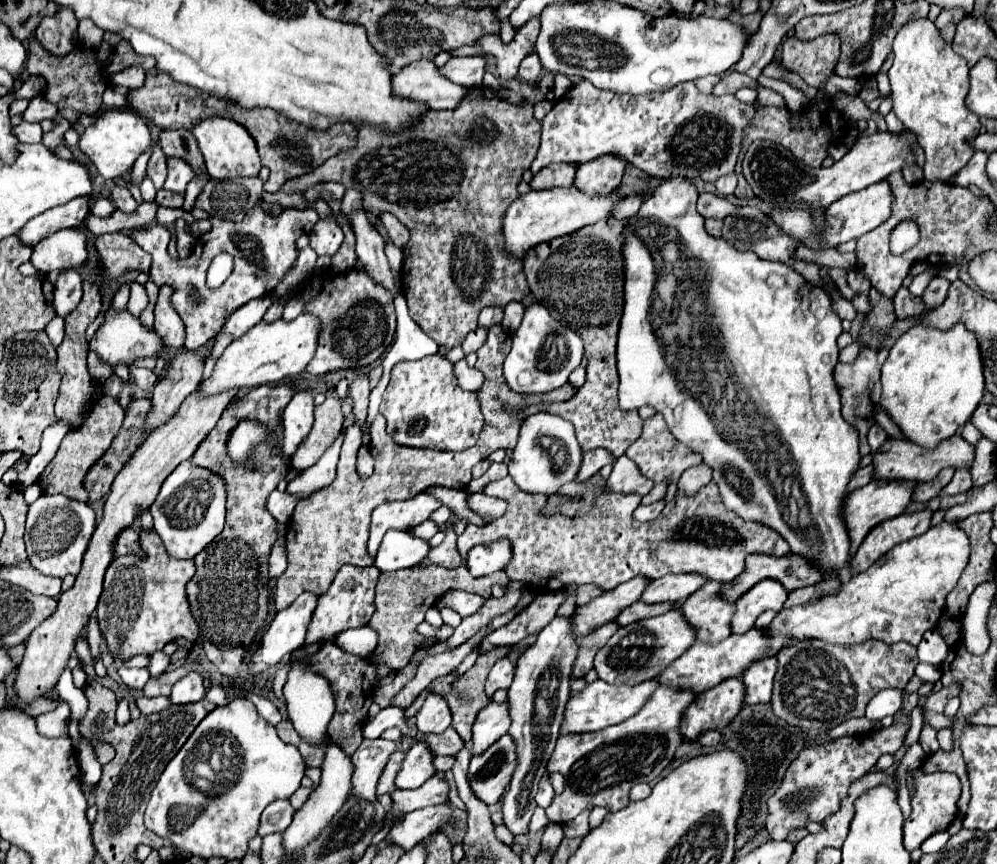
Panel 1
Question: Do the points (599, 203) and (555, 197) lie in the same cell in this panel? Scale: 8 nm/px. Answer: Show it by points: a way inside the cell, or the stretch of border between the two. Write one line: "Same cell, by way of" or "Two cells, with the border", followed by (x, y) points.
Same cell, by way of (577, 204)

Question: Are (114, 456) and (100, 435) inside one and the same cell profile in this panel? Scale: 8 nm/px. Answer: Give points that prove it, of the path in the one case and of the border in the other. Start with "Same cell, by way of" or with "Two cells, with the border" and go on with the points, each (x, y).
Two cells, with the border (83, 481), (86, 472), (96, 463), (96, 460), (99, 460), (104, 455), (104, 452), (110, 447), (114, 436), (120, 431), (125, 416), (125, 409)

